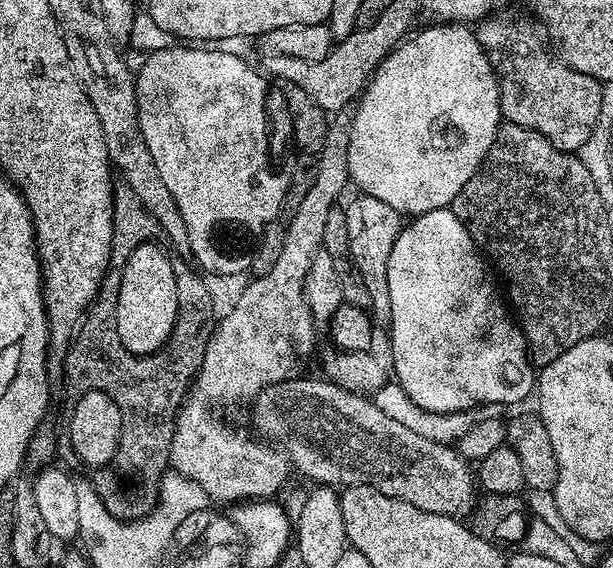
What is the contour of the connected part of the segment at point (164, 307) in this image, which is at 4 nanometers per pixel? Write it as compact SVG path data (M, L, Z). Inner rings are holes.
M147 241L130 252L129 258L119 274L118 298L115 301L117 314L117 334L121 344L134 356L149 356L164 347L174 335L176 318L179 315L181 297L177 292L177 276L168 256L157 246Z

